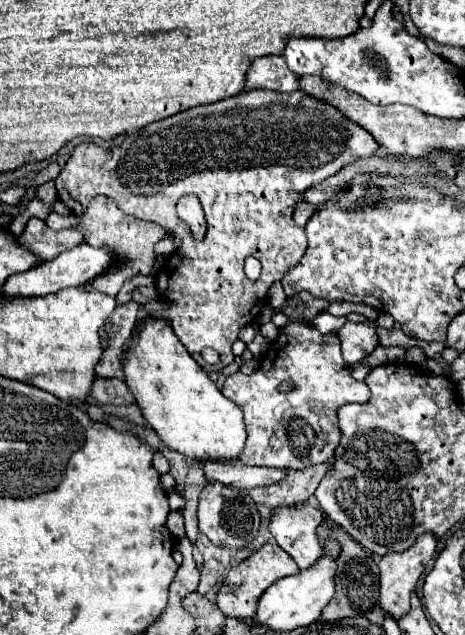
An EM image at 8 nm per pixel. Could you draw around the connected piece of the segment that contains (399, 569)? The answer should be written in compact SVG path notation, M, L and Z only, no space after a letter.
M422 533L414 545L410 545L406 551L402 553L386 553L380 561L380 605L384 609L384 613L392 613L396 619L402 617L402 613L406 613L410 609L410 593L416 589L416 583L420 579L420 575L426 569L426 563L434 557L438 547L438 537L434 533Z

